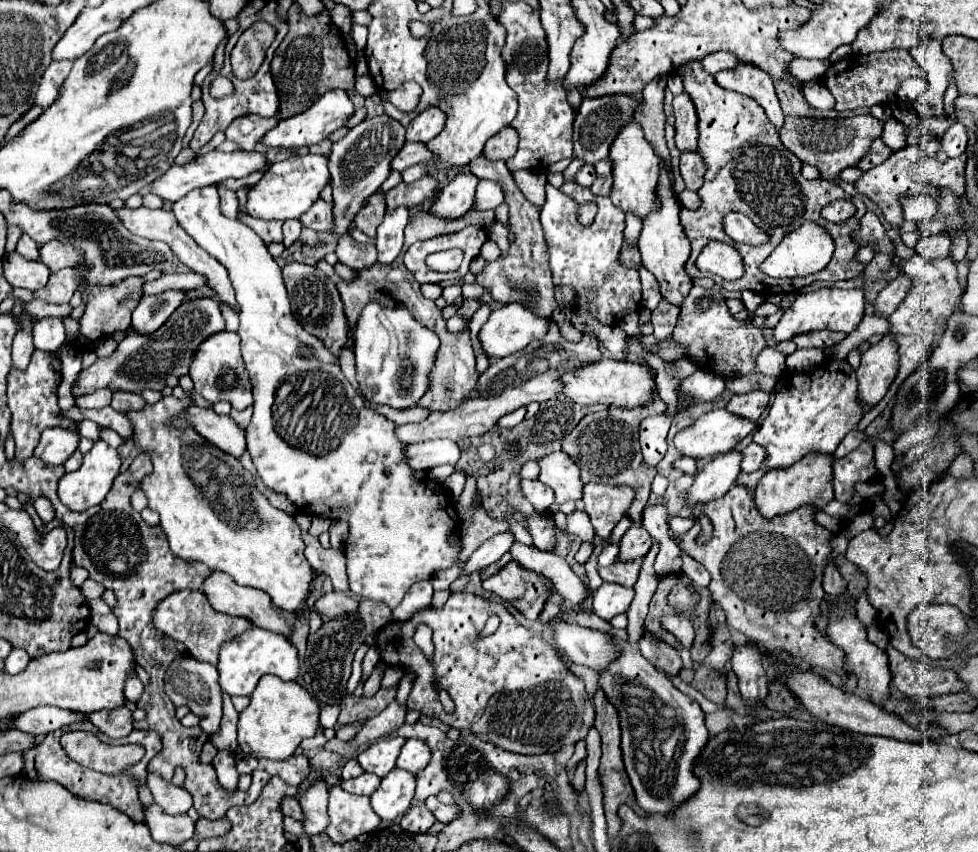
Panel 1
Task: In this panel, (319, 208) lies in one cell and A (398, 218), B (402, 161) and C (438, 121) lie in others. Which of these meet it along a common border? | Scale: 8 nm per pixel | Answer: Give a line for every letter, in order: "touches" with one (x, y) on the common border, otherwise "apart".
A: apart
B: apart
C: apart

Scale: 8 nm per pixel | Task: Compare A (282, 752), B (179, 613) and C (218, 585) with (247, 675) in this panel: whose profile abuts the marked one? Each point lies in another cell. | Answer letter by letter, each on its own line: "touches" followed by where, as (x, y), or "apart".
A: touches (274, 676)
B: touches (218, 650)
C: touches (272, 631)

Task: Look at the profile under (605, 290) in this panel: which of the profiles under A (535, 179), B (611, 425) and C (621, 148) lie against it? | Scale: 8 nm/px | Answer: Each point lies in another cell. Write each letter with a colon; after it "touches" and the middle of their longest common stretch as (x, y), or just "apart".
A: touches (544, 194)
B: apart
C: touches (616, 205)

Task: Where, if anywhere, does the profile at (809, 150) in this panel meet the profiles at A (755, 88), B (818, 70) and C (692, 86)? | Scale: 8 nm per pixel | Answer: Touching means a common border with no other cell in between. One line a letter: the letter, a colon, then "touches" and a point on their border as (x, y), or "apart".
A: touches (781, 124)
B: apart
C: touches (788, 149)

